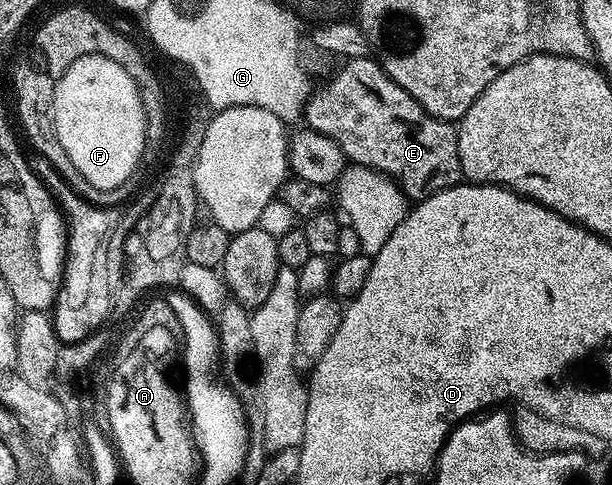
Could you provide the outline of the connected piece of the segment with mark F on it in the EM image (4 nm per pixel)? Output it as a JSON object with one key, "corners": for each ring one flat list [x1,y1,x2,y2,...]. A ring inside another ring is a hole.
{"corners":[[86,55,69,69,61,78,55,80,56,97,53,111,56,114,57,137,65,153,69,153,69,161,77,165,77,173,81,173,84,184,88,188,96,187,99,191,115,191,135,170,140,170,143,150,146,145,147,114,143,111,143,99,139,95,139,87,117,65,117,61,109,61,109,57]]}

